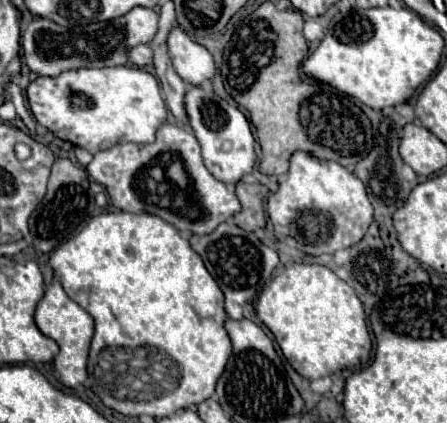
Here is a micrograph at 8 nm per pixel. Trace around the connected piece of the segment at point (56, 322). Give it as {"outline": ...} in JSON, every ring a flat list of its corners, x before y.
{"outline":[[55,281,47,287,45,297,39,301,35,309,35,323,43,335,51,337,59,345,59,353,55,355,55,361,53,361,59,381,69,389,75,389,77,385,81,385,87,379,87,355,89,355,91,337,93,337,91,315,87,315,75,301,71,301,65,295,59,281]]}

